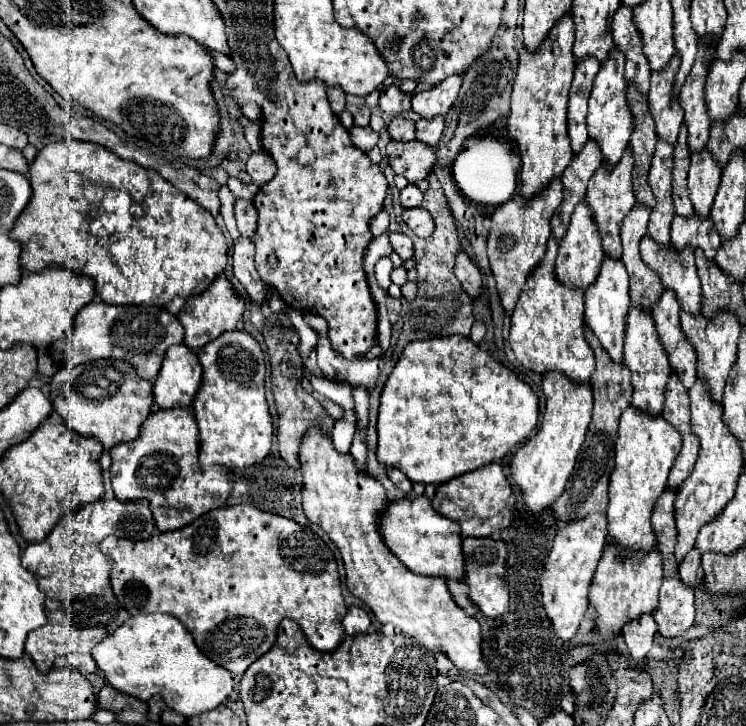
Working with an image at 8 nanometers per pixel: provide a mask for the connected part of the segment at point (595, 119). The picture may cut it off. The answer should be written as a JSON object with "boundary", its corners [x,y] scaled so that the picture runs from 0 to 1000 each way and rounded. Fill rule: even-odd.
{"boundary":[[[820,67],[818,81],[804,92],[804,101],[796,109],[796,120],[788,142],[788,186],[802,197],[807,208],[807,222],[815,236],[820,236],[823,227],[828,227],[828,222],[834,219],[834,211],[842,202],[847,175],[850,175],[850,169],[845,169],[845,150],[839,142],[842,114],[836,109],[836,87],[839,87],[836,73]]]}

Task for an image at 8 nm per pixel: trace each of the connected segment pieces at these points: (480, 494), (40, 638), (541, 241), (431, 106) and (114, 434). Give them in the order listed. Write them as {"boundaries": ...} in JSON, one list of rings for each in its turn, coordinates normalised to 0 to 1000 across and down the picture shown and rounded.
{"boundaries":[[[[657,638],[651,643],[617,654],[614,660],[603,660],[603,665],[592,665],[584,674],[584,685],[579,687],[579,698],[584,707],[617,723],[619,740],[649,740],[649,737],[665,734],[668,729],[681,726],[686,718],[689,693],[692,693],[692,685],[684,674],[684,665],[676,654],[673,640],[668,638]]],[[[134,687],[129,693],[113,696],[102,701],[99,707],[83,712],[75,726],[67,731],[67,737],[56,748],[40,748],[35,759],[29,762],[29,781],[40,784],[46,792],[51,792],[51,809],[62,817],[62,861],[43,866],[35,877],[35,899],[43,905],[48,921],[54,927],[64,927],[72,916],[75,905],[94,902],[94,899],[121,899],[126,886],[134,886],[139,877],[150,875],[174,847],[158,833],[150,809],[147,809],[147,792],[139,787],[139,764],[131,756],[131,748],[142,737],[169,740],[177,745],[193,745],[201,737],[209,734],[209,720],[204,715],[204,707],[198,701],[198,690],[158,690],[158,687]]],[[[743,247],[743,252],[724,266],[724,271],[710,274],[705,282],[700,280],[697,271],[689,271],[665,285],[660,293],[660,315],[654,324],[654,357],[660,379],[665,384],[670,417],[681,434],[686,434],[692,415],[702,401],[705,384],[710,382],[716,368],[729,357],[732,335],[737,326],[737,302],[743,291],[751,285],[751,280],[753,280],[753,249]]],[[[603,106],[598,109],[598,114],[590,114],[582,123],[560,128],[552,136],[555,156],[560,156],[566,164],[582,164],[587,158],[598,161],[614,134],[617,114],[619,114],[619,106]]],[[[131,494],[126,500],[80,508],[70,522],[70,536],[75,539],[70,550],[72,566],[83,572],[86,583],[99,596],[134,607],[139,618],[180,607],[206,558],[204,528],[185,522],[180,508],[161,494]]]]}

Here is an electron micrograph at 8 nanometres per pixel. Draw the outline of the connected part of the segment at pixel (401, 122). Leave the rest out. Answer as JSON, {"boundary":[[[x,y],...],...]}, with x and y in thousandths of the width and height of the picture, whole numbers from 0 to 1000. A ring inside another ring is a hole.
{"boundary":[[[534,161],[534,164],[523,167],[520,186],[528,194],[542,194],[544,197],[544,194],[552,194],[558,189],[558,178],[555,178],[555,169],[544,167],[542,161]]]}

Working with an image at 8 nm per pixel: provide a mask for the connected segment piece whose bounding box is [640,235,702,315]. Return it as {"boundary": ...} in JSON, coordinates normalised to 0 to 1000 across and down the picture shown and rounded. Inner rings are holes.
{"boundary":[[[863,324],[858,335],[861,360],[885,382],[890,398],[903,401],[912,423],[925,431],[938,431],[938,390],[930,365],[930,346],[920,340],[920,346],[906,348],[903,340],[882,340],[869,324]]]}

